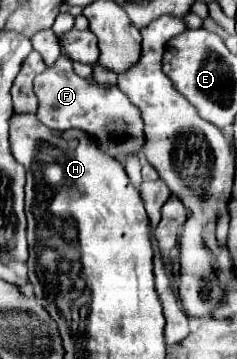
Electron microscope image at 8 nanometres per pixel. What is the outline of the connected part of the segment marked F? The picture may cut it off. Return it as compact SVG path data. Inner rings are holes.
M63 56L55 62L53 68L47 68L35 78L35 94L39 98L37 116L45 126L53 130L85 130L97 136L101 148L117 160L123 160L127 152L139 152L143 146L143 122L139 110L129 102L129 98L119 92L117 86L105 88L95 80L79 78L71 68L71 60Z

